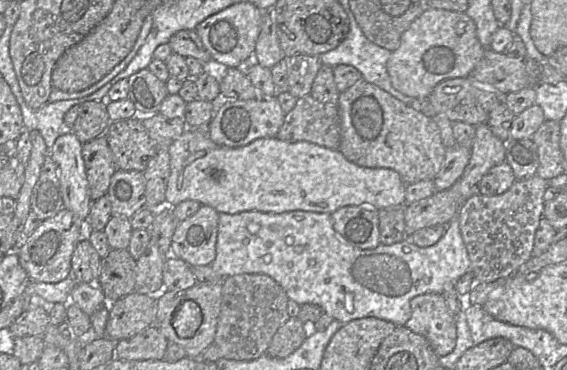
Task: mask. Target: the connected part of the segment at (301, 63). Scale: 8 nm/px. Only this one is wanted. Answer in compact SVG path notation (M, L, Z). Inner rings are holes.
M294 55L285 57L288 67L286 87L278 87L277 92L288 92L296 98L309 95L313 81L322 66L318 56Z

